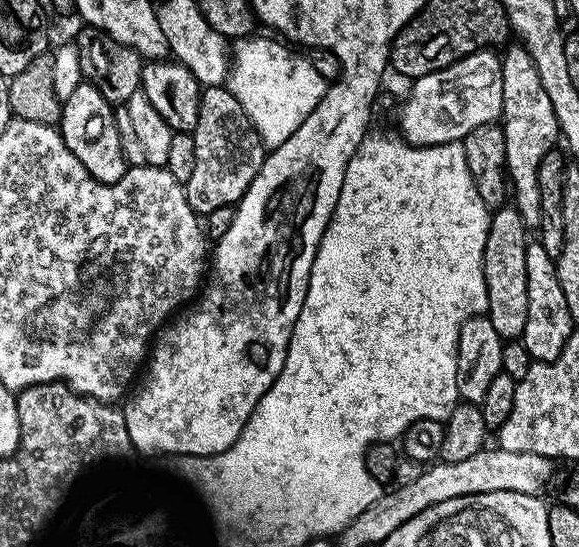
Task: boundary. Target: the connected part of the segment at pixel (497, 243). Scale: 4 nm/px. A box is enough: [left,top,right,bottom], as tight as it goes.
[485,205,529,341]

